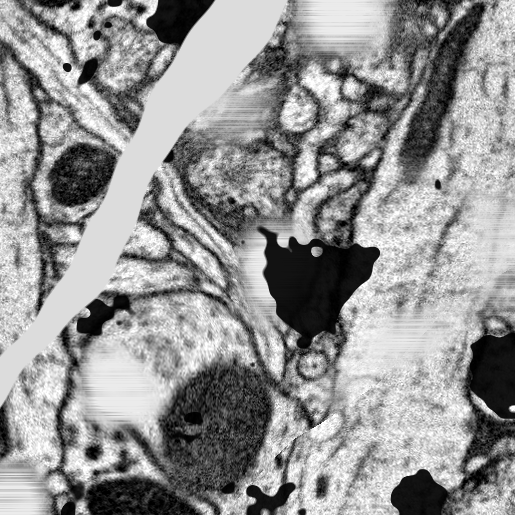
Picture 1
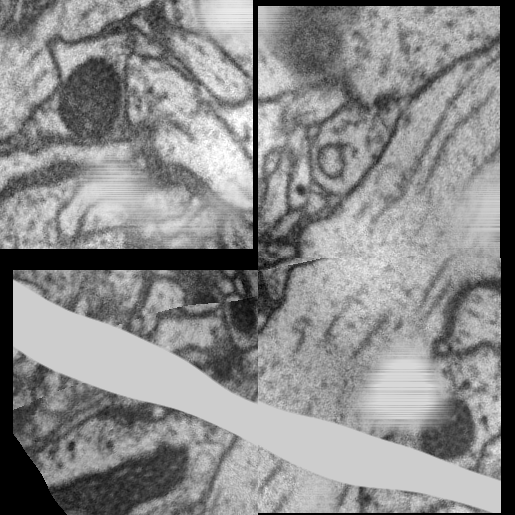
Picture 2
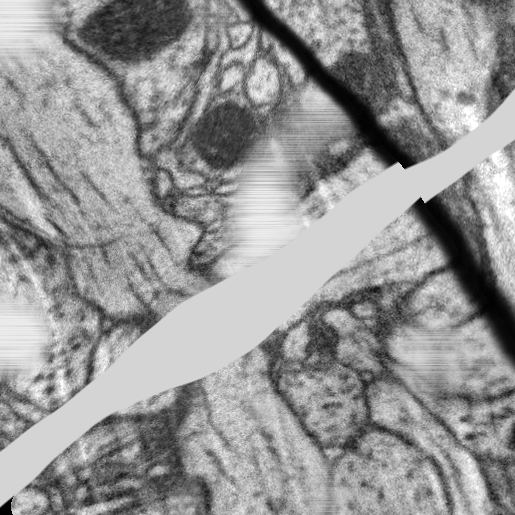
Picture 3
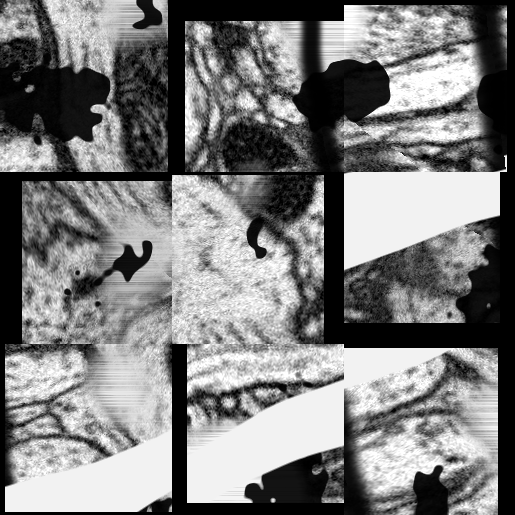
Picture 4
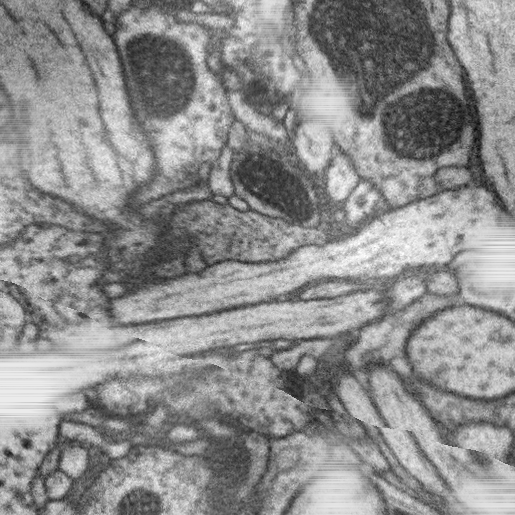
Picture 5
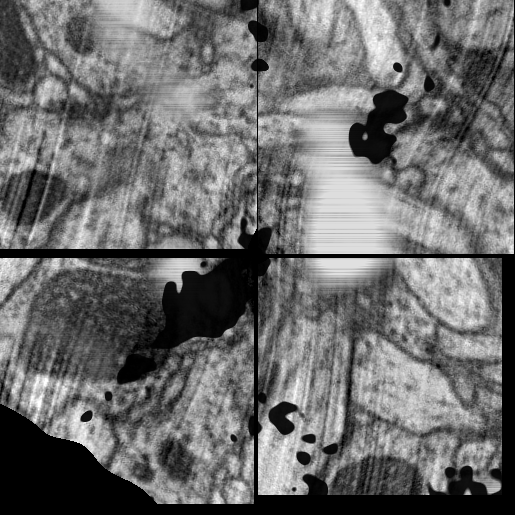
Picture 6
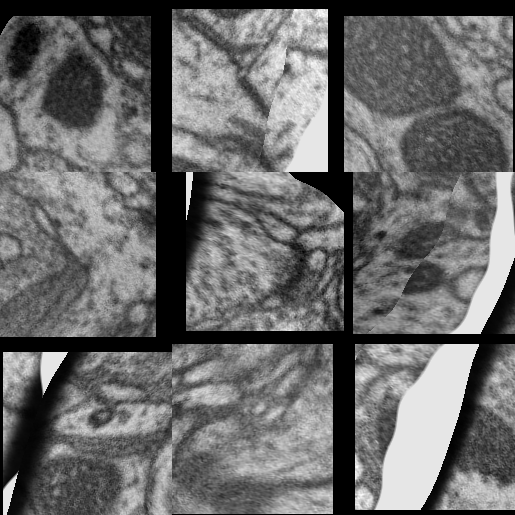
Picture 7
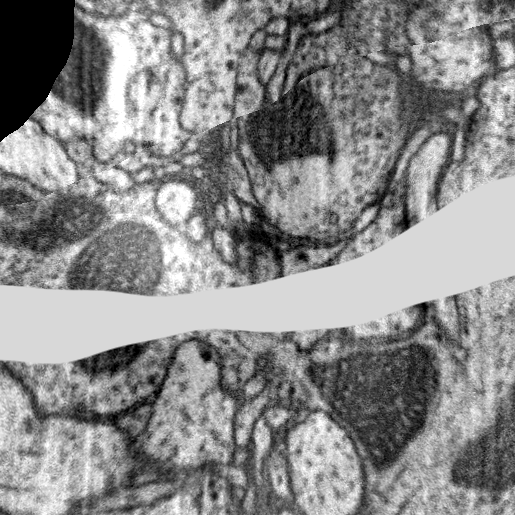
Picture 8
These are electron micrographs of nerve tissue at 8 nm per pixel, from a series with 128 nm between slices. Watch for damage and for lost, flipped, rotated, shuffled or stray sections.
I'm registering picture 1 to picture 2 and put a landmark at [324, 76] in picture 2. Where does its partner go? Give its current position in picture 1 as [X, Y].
[256, 411]

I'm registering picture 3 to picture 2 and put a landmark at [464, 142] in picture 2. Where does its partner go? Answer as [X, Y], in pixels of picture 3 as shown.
[271, 482]

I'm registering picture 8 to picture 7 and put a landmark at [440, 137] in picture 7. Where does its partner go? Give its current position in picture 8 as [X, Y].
[101, 263]

